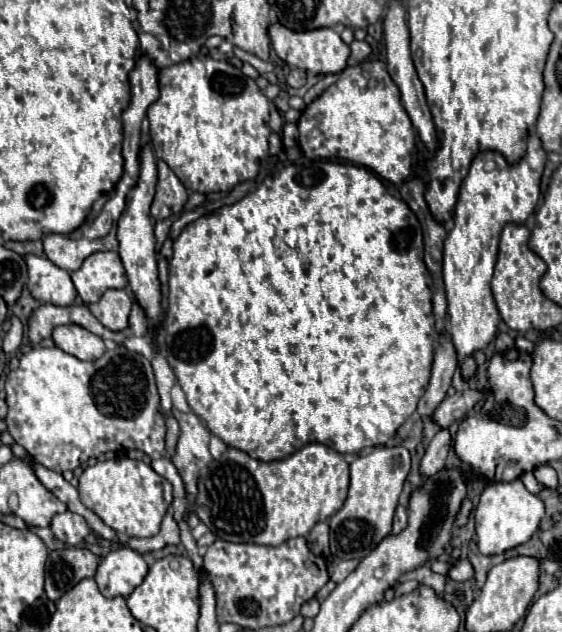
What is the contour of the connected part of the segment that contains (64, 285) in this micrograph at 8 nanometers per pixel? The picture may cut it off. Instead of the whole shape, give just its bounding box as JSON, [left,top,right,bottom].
[27,255,77,305]

